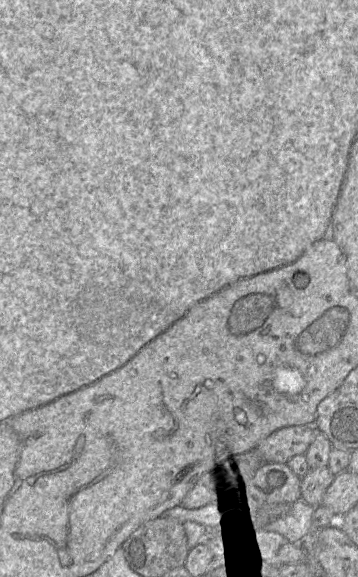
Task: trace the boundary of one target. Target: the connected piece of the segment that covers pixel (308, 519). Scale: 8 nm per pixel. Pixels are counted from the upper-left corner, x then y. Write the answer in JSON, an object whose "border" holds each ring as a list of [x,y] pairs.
{"border":[[[298,500],[290,505],[289,513],[267,525],[267,529],[279,533],[292,543],[300,543],[312,532],[312,516],[315,507]]]}

